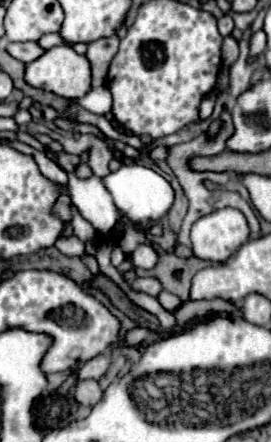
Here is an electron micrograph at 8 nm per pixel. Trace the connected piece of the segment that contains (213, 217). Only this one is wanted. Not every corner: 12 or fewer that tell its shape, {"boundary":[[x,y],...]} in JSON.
{"boundary":[[236,208],[198,218],[194,256],[226,262],[250,236]]}

